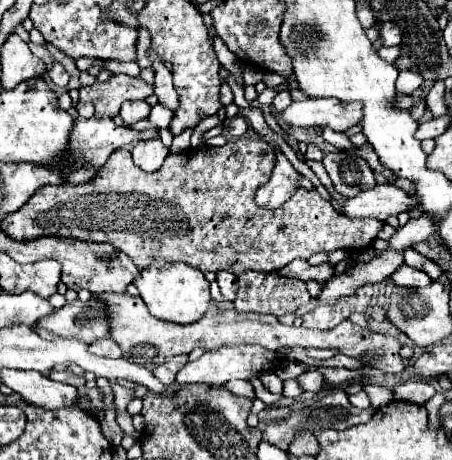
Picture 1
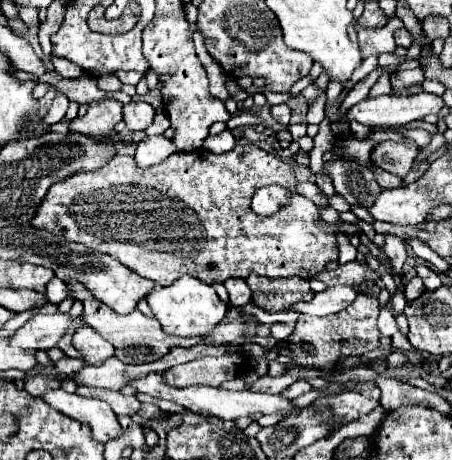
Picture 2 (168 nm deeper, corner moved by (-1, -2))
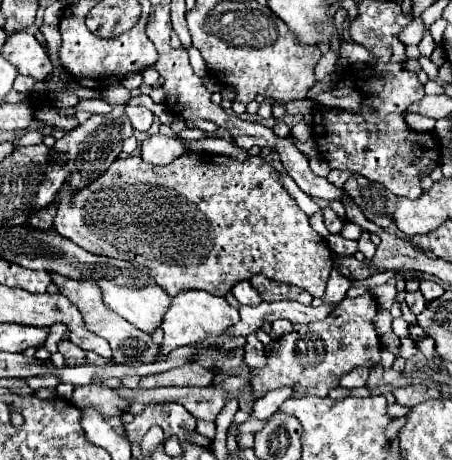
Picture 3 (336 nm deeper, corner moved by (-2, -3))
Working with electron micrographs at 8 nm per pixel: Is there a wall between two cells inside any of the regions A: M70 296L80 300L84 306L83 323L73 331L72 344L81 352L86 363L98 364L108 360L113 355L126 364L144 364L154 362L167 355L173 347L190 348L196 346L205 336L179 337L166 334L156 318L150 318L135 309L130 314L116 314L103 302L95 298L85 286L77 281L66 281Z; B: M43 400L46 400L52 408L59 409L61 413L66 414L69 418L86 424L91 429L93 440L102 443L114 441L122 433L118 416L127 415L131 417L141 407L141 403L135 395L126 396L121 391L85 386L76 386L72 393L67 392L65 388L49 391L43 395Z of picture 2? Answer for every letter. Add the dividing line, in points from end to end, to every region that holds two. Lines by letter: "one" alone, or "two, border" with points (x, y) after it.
A: two, border (84, 322), (111, 344), (114, 354)
B: two, border (74, 392), (78, 395), (102, 399), (117, 416)

